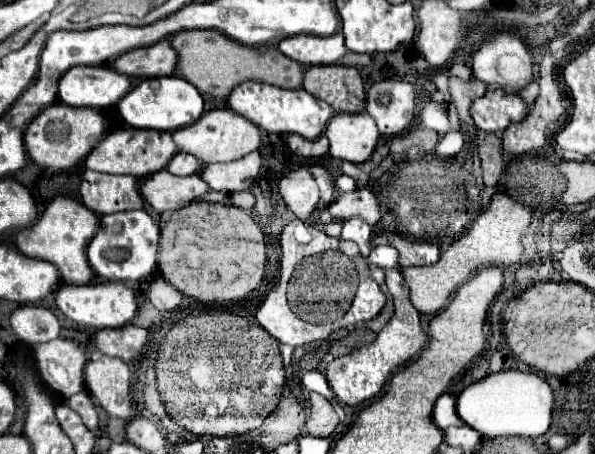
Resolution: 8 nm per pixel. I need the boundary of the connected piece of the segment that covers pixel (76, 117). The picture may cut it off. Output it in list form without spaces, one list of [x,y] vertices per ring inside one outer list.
[[[51,104],[39,112],[39,116],[27,126],[23,138],[25,148],[35,164],[43,168],[65,170],[83,160],[103,140],[105,120],[99,110],[79,110],[65,104]]]

